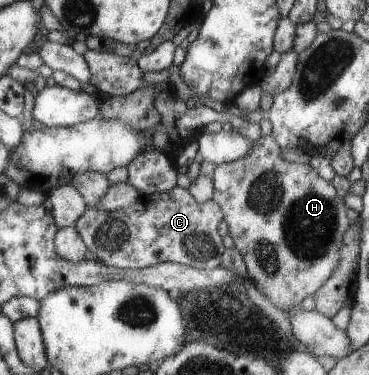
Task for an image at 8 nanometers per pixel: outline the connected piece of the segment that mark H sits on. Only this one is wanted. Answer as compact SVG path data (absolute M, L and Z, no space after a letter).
M274 135L260 136L253 143L252 149L250 149L250 153L248 153L246 157L238 159L238 161L231 161L217 165L214 174L212 175L214 187L213 200L217 201L218 205L225 211L225 221L228 224L229 235L234 241L234 247L238 249L246 264L246 269L248 271L247 279L250 279L250 281L254 283L256 289L258 289L262 295L264 295L276 308L282 310L284 315L288 317L292 325L292 333L294 334L294 337L306 347L310 354L317 358L334 357L334 359L342 359L342 357L346 357L353 352L352 347L350 347L350 339L348 339L348 335L346 335L342 329L338 329L338 327L332 323L330 318L327 318L316 310L302 311L300 305L306 297L314 295L314 293L318 291L330 277L332 277L332 273L336 271L336 267L338 267L338 263L340 263L340 245L342 245L344 233L346 233L348 227L350 227L350 221L346 214L348 209L346 209L347 206L344 203L344 199L338 197L338 193L336 193L336 189L334 189L334 185L332 185L330 181L324 181L324 179L310 167L310 164L305 165L302 163L290 163L290 161L285 161L282 159L282 155L280 155L280 148L281 147L278 145Z

